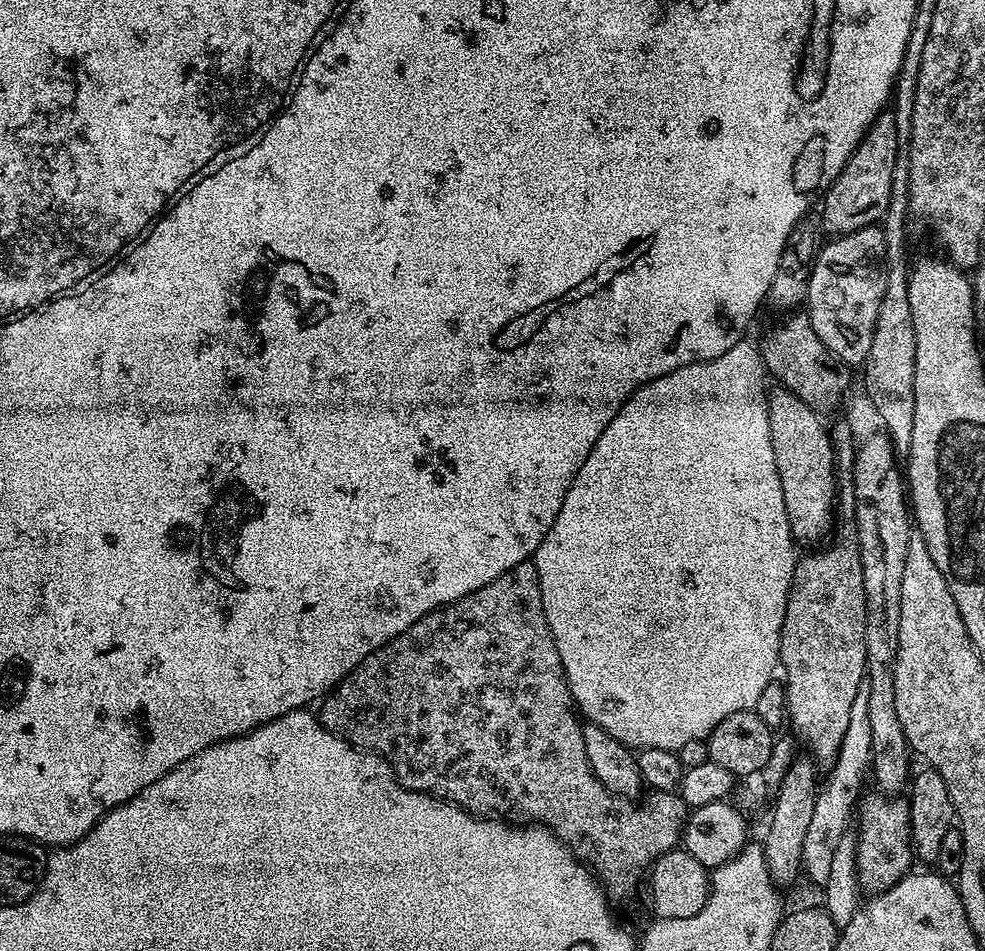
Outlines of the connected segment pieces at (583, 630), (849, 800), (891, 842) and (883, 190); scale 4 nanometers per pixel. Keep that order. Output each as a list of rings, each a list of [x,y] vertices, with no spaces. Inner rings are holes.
[[[741,342],[730,346],[730,350],[726,350],[726,354],[722,354],[713,360],[707,360],[701,364],[682,366],[662,378],[651,380],[648,384],[642,385],[637,392],[632,393],[624,401],[616,417],[606,426],[606,430],[602,430],[598,442],[594,442],[586,462],[578,470],[570,490],[564,496],[562,510],[558,510],[558,518],[554,522],[554,526],[545,534],[544,540],[538,546],[534,557],[534,563],[538,570],[538,582],[540,583],[546,622],[550,626],[552,637],[558,646],[558,654],[562,658],[562,666],[564,667],[564,677],[568,679],[568,689],[572,691],[575,707],[583,717],[584,715],[588,716],[586,718],[591,723],[602,726],[602,730],[614,734],[614,738],[618,738],[618,742],[627,744],[633,750],[657,748],[658,750],[679,753],[680,748],[684,747],[686,742],[695,739],[700,739],[703,742],[707,741],[708,735],[712,733],[714,726],[718,726],[718,722],[722,722],[722,718],[730,718],[730,714],[738,714],[739,712],[755,709],[758,698],[762,695],[762,690],[766,690],[766,686],[773,683],[775,676],[772,675],[775,672],[777,675],[778,672],[780,631],[783,626],[783,615],[786,614],[787,594],[790,590],[792,575],[795,572],[798,561],[798,553],[796,554],[798,544],[793,537],[792,527],[788,521],[786,502],[782,498],[782,482],[778,478],[778,466],[774,462],[774,446],[770,438],[770,422],[768,421],[768,398],[766,387],[764,388],[764,380],[766,381],[764,360],[760,356],[759,347],[755,343],[748,343]]]
[[[862,686],[855,695],[854,704],[851,706],[850,710],[850,721],[846,730],[844,731],[844,736],[842,740],[842,746],[839,748],[839,754],[834,757],[832,764],[834,767],[831,768],[826,782],[821,785],[819,792],[816,795],[814,814],[812,814],[812,819],[809,823],[807,833],[802,845],[802,867],[803,873],[816,884],[816,887],[822,888],[829,877],[829,871],[831,869],[831,861],[836,851],[836,847],[842,839],[842,836],[849,831],[850,820],[854,818],[854,813],[861,797],[862,782],[866,780],[866,771],[871,765],[871,752],[872,752],[872,740],[873,735],[870,729],[869,720],[869,689],[866,686]]]
[[[875,794],[876,796],[868,796],[865,795],[863,799],[859,801],[858,804],[858,822],[860,818],[860,830],[855,833],[856,835],[856,876],[859,887],[863,889],[868,894],[875,894],[877,892],[885,892],[887,888],[890,886],[894,886],[897,884],[903,876],[909,875],[913,871],[914,868],[914,853],[912,850],[912,827],[910,826],[910,810],[908,809],[908,801],[907,799],[900,798],[900,800],[892,800],[896,798],[889,798],[884,794]]]
[[[881,114],[868,128],[868,133],[852,151],[852,157],[838,174],[822,197],[824,216],[822,228],[833,237],[845,236],[854,230],[879,225],[887,214],[891,196],[896,152],[899,150],[900,137],[895,132],[895,118],[892,114]]]

